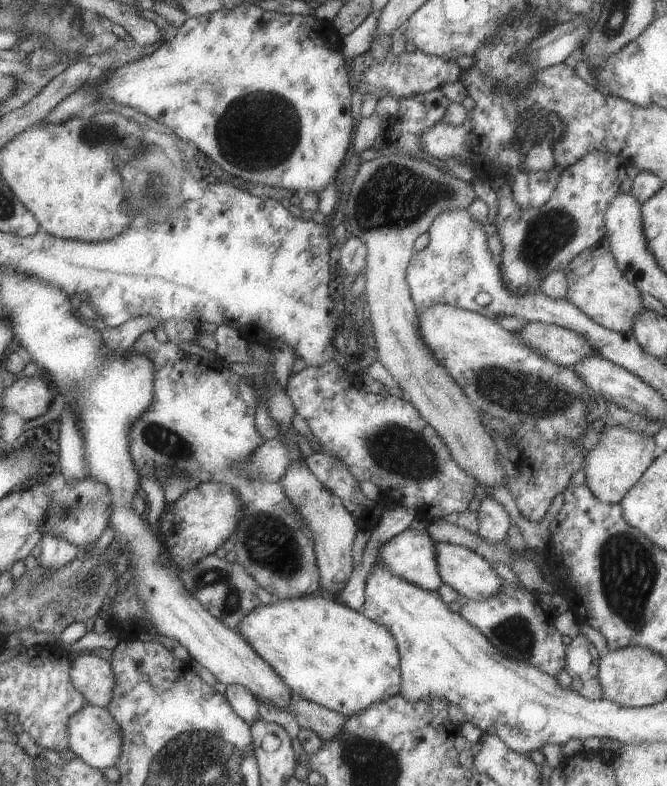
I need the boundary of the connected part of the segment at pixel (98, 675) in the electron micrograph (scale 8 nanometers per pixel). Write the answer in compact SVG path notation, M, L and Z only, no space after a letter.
M92 653L72 656L69 679L88 705L104 708L112 701L114 677L108 661Z

